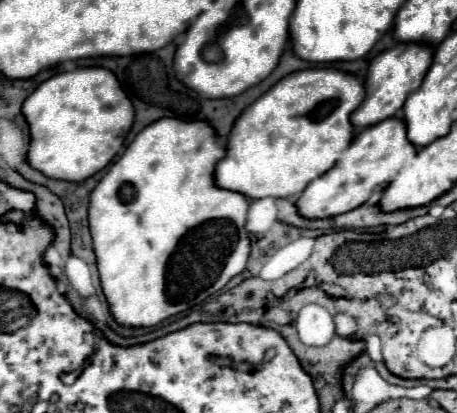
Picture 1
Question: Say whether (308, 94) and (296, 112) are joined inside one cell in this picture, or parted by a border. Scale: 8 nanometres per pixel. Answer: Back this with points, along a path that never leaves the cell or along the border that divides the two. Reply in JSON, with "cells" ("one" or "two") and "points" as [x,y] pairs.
{"cells":"one","points":[[303,103]]}

